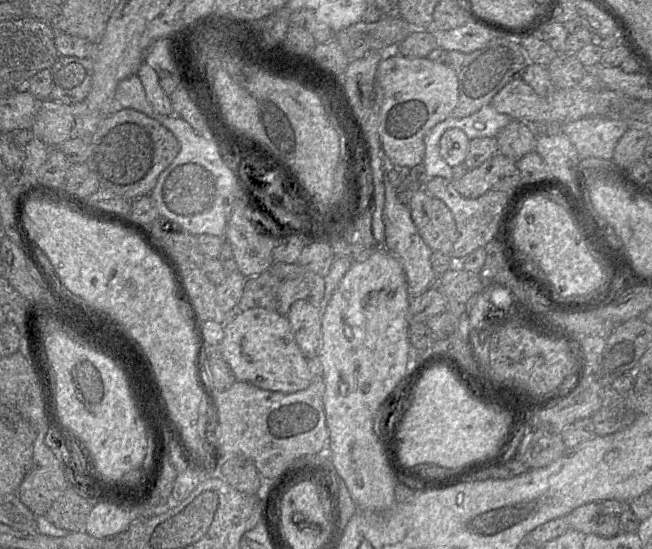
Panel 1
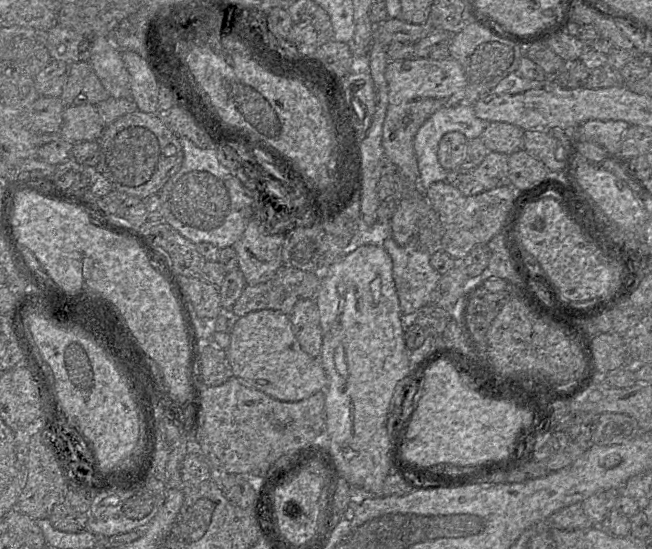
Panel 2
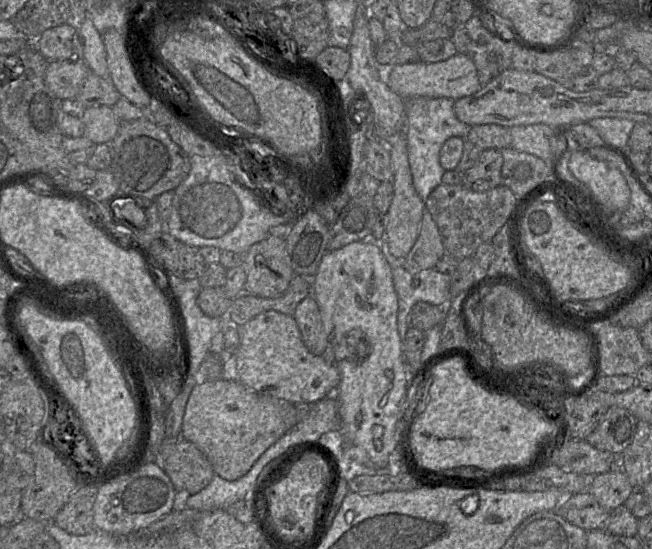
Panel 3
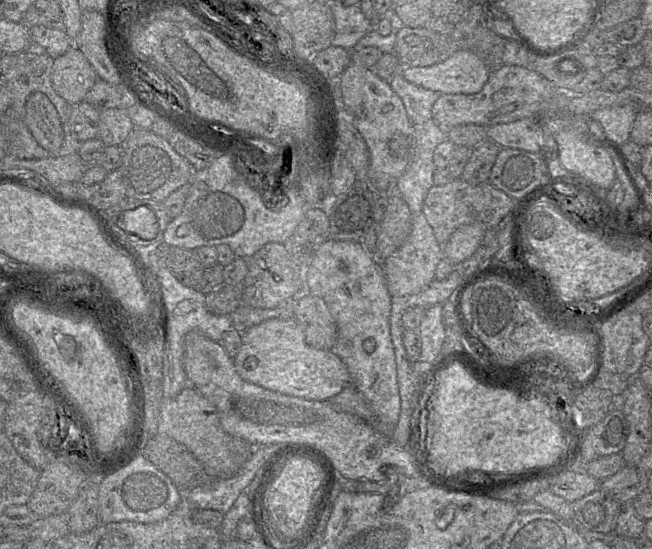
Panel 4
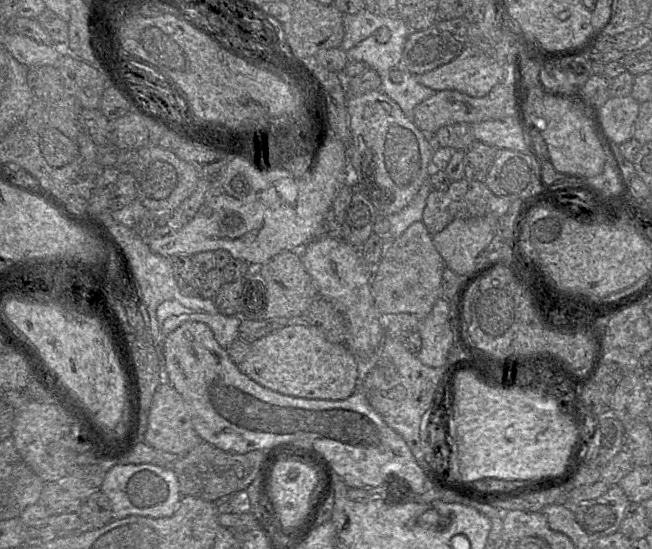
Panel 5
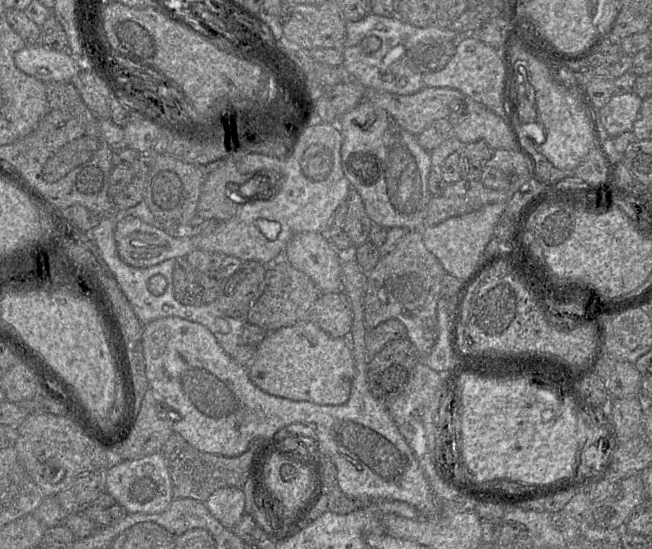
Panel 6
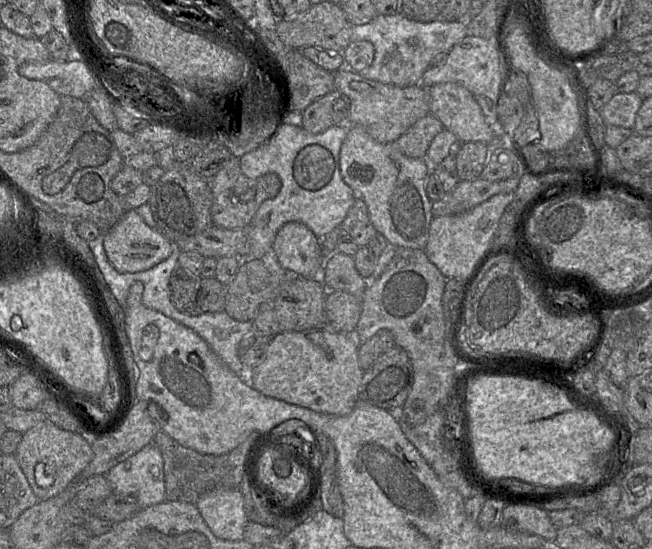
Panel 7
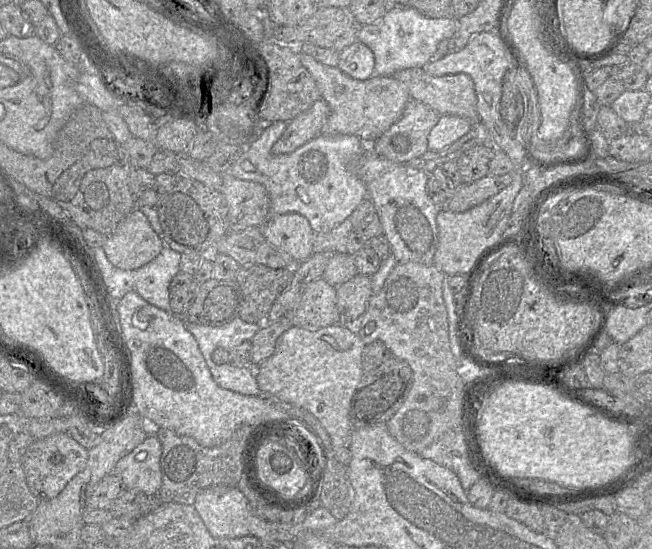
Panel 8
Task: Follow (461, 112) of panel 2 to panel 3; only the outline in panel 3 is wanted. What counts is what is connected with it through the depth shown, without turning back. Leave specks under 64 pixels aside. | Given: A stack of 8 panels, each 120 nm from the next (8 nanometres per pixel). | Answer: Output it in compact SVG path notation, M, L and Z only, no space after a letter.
M414 97L405 100L405 137L413 186L425 202L430 193L439 186L445 169L441 166L439 155L444 142L454 136L466 138L471 126L461 122L454 113L454 101L448 98Z

